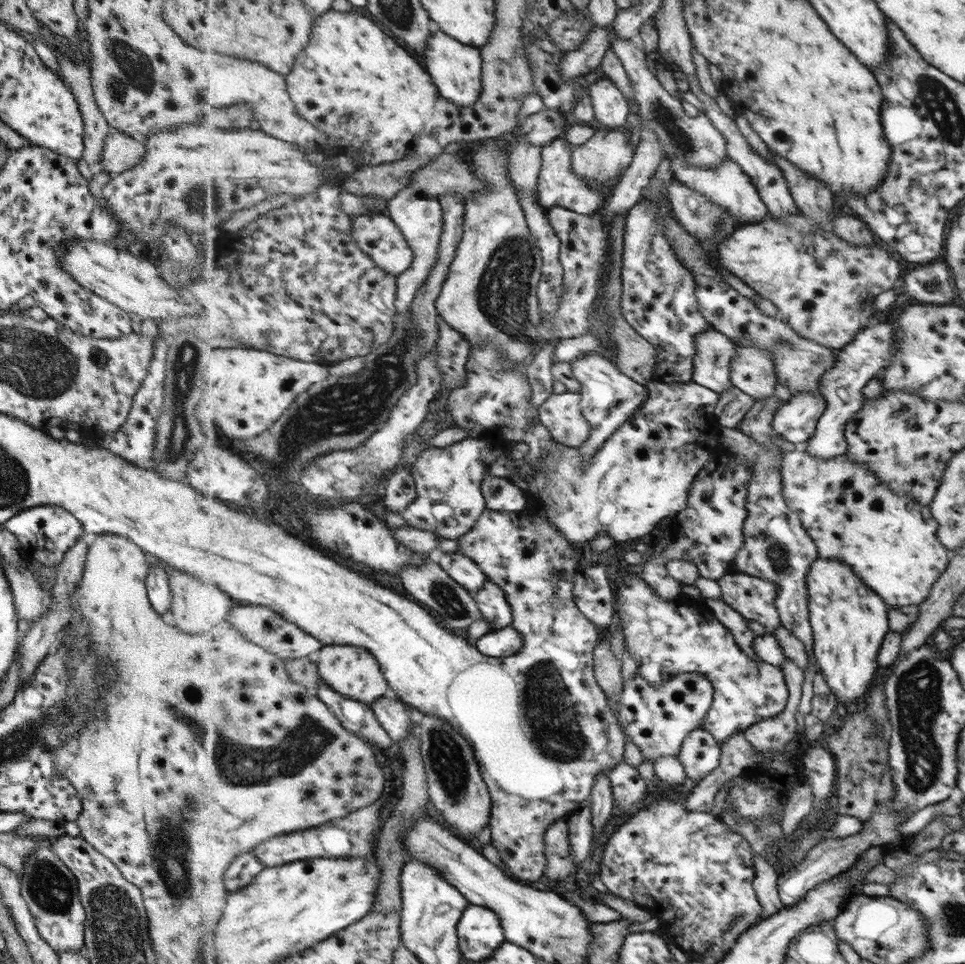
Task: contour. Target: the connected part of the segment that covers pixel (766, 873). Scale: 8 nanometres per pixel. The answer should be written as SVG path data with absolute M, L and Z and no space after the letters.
M755 853L756 861L756 893L760 897L764 913L761 915L760 922L769 918L777 911L785 907L778 891L778 878L781 874L777 874L777 870L772 866L772 859L760 856Z

